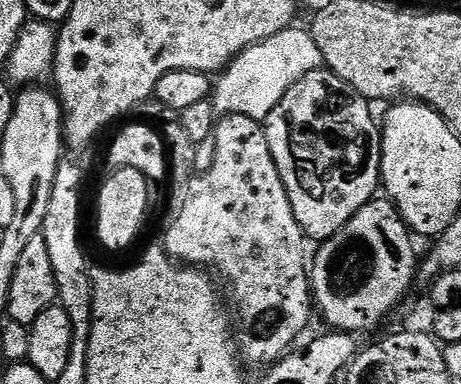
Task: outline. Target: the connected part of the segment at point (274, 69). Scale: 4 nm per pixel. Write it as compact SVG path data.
M297 29L284 30L259 44L248 46L216 75L211 101L218 115L247 116L264 123L265 117L280 104L287 92L291 92L291 88L295 88L295 84L299 84L299 80L318 73L325 66L312 33L308 29Z

